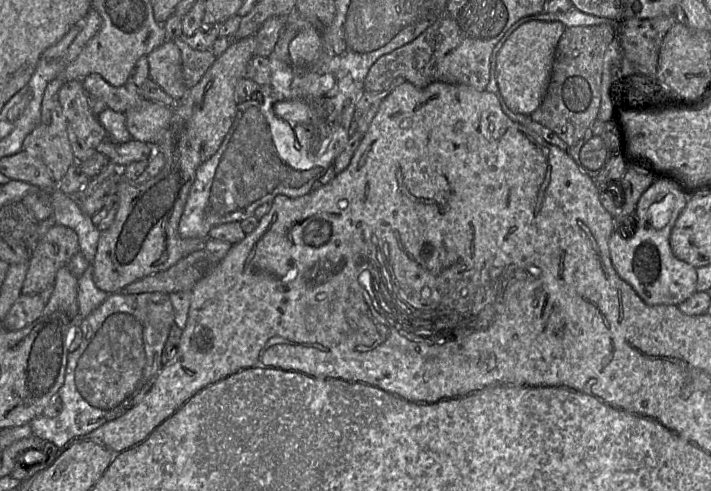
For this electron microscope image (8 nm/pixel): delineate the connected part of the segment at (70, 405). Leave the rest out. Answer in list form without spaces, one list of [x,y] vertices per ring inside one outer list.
[[[167,293],[108,294],[105,301],[82,320],[81,345],[68,354],[64,384],[58,392],[63,402],[62,411],[54,418],[48,418],[44,414],[35,417],[29,423],[32,435],[62,449],[72,439],[92,432],[136,405],[163,367],[162,353],[174,322],[175,312]]]

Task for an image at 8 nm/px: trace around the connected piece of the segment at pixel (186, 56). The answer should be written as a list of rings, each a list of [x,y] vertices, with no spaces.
[[[181,38],[173,42],[178,46],[182,58],[182,76],[188,89],[192,88],[202,79],[206,71],[216,60],[212,50],[199,51],[192,49]]]

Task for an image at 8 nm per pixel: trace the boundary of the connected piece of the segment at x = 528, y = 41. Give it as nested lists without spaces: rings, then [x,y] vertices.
[[[529,21],[504,41],[496,58],[496,78],[501,96],[513,112],[530,115],[540,106],[551,78],[556,47],[565,28],[557,21]]]

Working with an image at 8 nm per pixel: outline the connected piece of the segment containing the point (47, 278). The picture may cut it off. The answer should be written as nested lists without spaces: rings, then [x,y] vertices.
[[[60,224],[50,228],[31,253],[22,294],[40,294],[55,282],[58,270],[80,252],[78,235]]]

